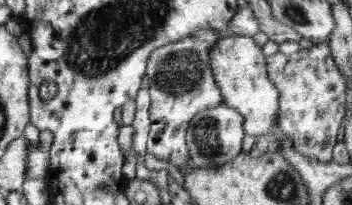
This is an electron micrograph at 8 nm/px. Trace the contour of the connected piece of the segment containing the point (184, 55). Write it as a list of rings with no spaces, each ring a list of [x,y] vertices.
[[[198,30],[191,36],[186,36],[183,40],[166,44],[161,48],[156,48],[148,58],[146,63],[146,80],[149,85],[150,107],[149,118],[152,120],[146,150],[156,156],[159,160],[167,160],[170,164],[177,167],[188,166],[190,154],[186,139],[186,132],[190,125],[190,120],[199,111],[204,111],[217,105],[223,100],[216,80],[213,78],[212,68],[210,67],[212,46],[219,40],[217,30]]]

